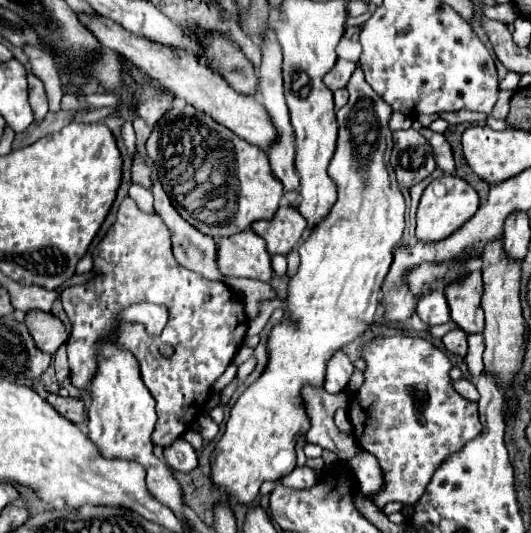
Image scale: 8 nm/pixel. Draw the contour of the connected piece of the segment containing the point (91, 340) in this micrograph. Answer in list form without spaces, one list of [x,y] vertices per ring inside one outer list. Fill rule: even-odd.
[[[126,197],[118,209],[116,223],[110,227],[106,237],[96,245],[92,251],[94,259],[94,277],[84,285],[74,285],[62,291],[62,307],[72,323],[68,347],[68,365],[70,365],[70,381],[76,389],[88,391],[90,381],[96,373],[96,357],[98,357],[98,343],[104,337],[112,337],[120,347],[128,349],[140,363],[142,381],[156,399],[156,413],[158,423],[152,433],[152,441],[160,447],[168,447],[176,441],[192,423],[194,419],[204,413],[204,405],[210,399],[210,391],[214,381],[226,371],[232,363],[236,351],[240,349],[246,331],[248,331],[248,315],[240,297],[228,289],[224,283],[208,281],[190,269],[184,269],[172,255],[172,241],[170,231],[160,219],[158,213],[144,213],[138,209],[136,201]],[[134,303],[166,303],[170,309],[170,321],[160,333],[160,337],[148,335],[146,327],[138,323],[120,321],[120,311]]]

